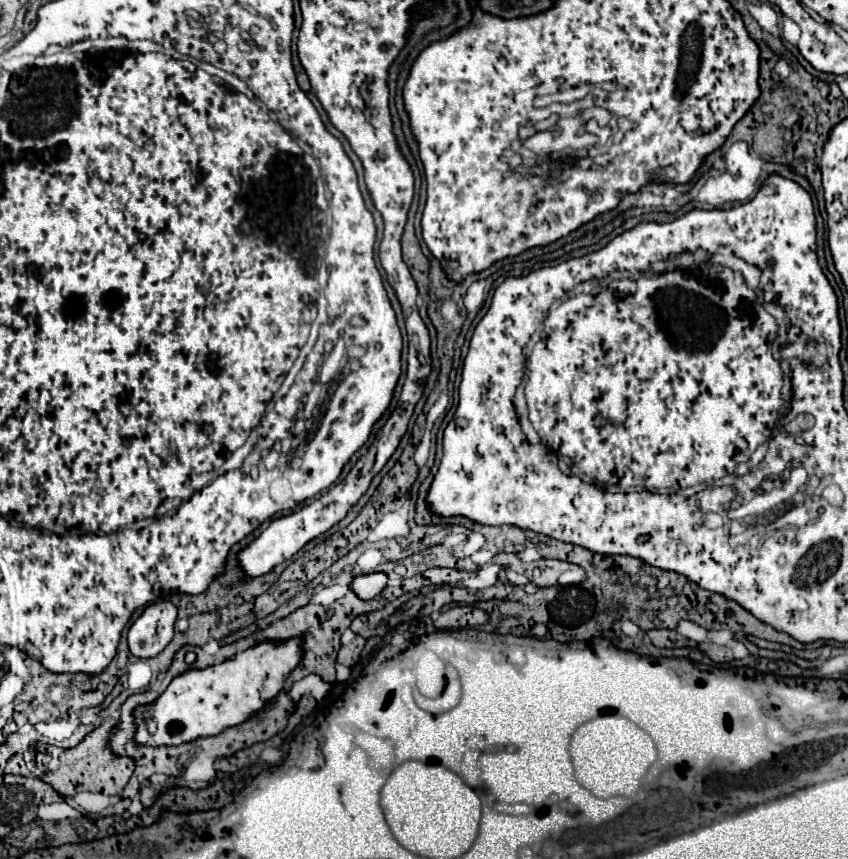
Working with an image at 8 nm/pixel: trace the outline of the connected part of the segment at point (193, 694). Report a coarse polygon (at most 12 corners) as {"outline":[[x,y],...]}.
{"outline":[[300,638],[176,676],[152,706],[178,746],[220,734],[276,698]]}

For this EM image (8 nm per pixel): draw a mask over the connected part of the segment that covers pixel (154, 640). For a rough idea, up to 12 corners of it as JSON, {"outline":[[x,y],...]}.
{"outline":[[150,604],[128,630],[130,652],[158,656],[174,636],[177,607]]}

